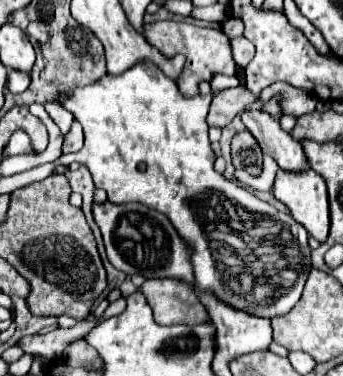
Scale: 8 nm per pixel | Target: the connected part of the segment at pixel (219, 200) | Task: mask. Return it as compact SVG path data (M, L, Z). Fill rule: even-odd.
M139 62L133 68L125 70L123 74L111 76L105 74L101 80L89 86L73 88L69 94L61 94L59 100L63 106L75 116L75 120L81 122L85 130L85 144L79 152L71 156L63 156L59 162L79 162L89 168L93 182L97 188L103 188L107 192L107 198L115 204L125 202L141 202L149 208L157 208L177 228L179 236L193 248L193 270L197 278L197 286L201 290L211 290L221 298L223 302L247 310L255 316L273 318L289 312L301 298L307 274L311 270L311 250L307 244L307 230L295 222L289 214L277 212L271 204L259 200L251 192L247 192L237 182L229 182L223 178L223 174L213 170L215 152L209 144L209 124L207 124L207 108L213 94L225 88L235 88L239 84L237 76L225 76L225 74L213 74L211 92L209 94L197 94L193 98L181 96L177 84L157 68L153 62ZM239 272L251 274L257 278L255 284L271 284L267 298L255 300L253 286L229 286L229 278L235 280Z

